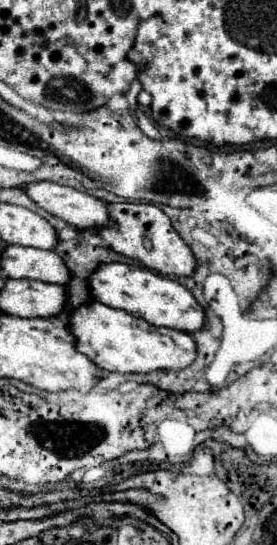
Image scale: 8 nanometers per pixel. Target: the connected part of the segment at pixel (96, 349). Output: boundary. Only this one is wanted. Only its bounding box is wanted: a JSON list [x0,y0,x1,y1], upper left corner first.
[69,301,195,373]

